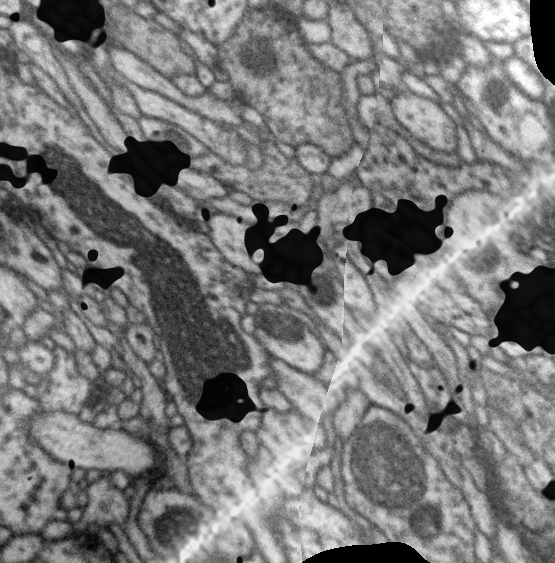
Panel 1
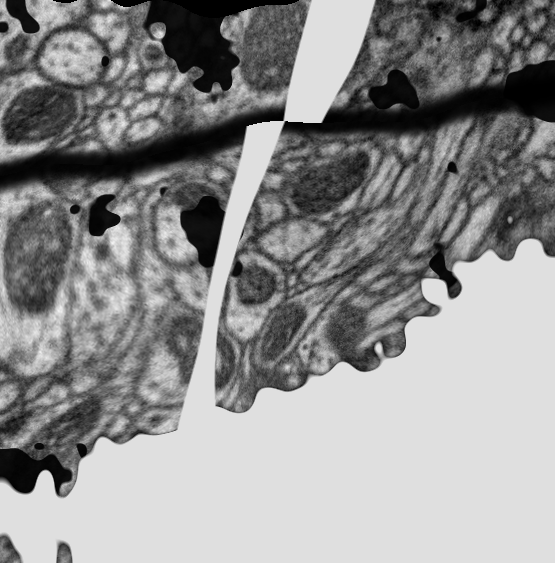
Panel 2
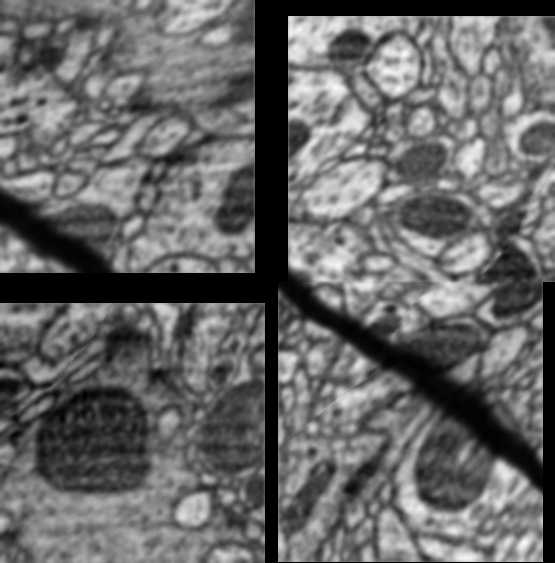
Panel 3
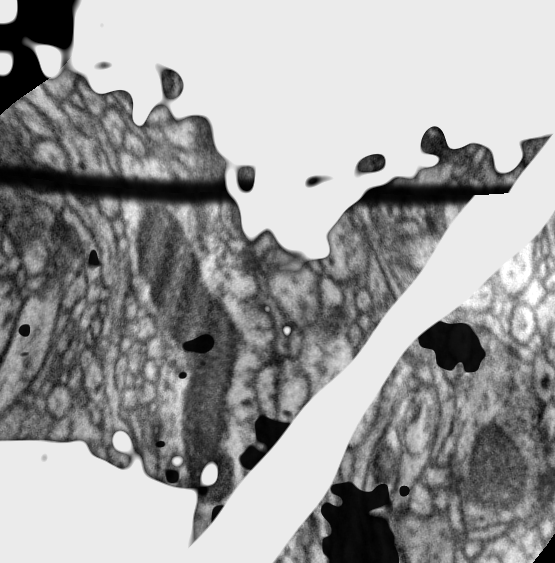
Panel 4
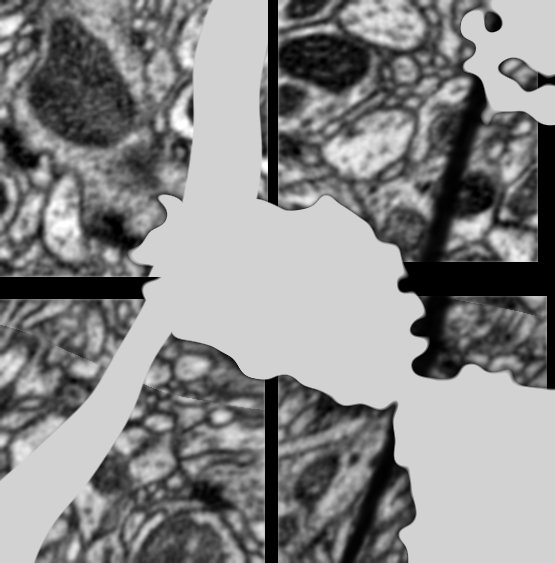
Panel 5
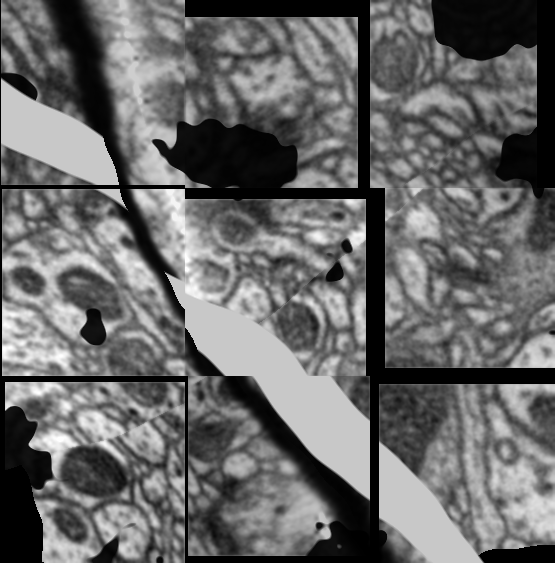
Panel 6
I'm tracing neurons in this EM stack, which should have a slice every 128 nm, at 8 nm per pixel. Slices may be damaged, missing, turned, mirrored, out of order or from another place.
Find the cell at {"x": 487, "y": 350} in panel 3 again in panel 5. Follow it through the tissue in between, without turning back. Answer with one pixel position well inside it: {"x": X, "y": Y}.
{"x": 515, "y": 247}

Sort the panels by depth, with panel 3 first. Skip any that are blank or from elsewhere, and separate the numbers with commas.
3, 5, 6, 2, 4, 1

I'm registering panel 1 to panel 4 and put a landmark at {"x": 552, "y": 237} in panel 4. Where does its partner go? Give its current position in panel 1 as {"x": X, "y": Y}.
{"x": 476, "y": 110}

